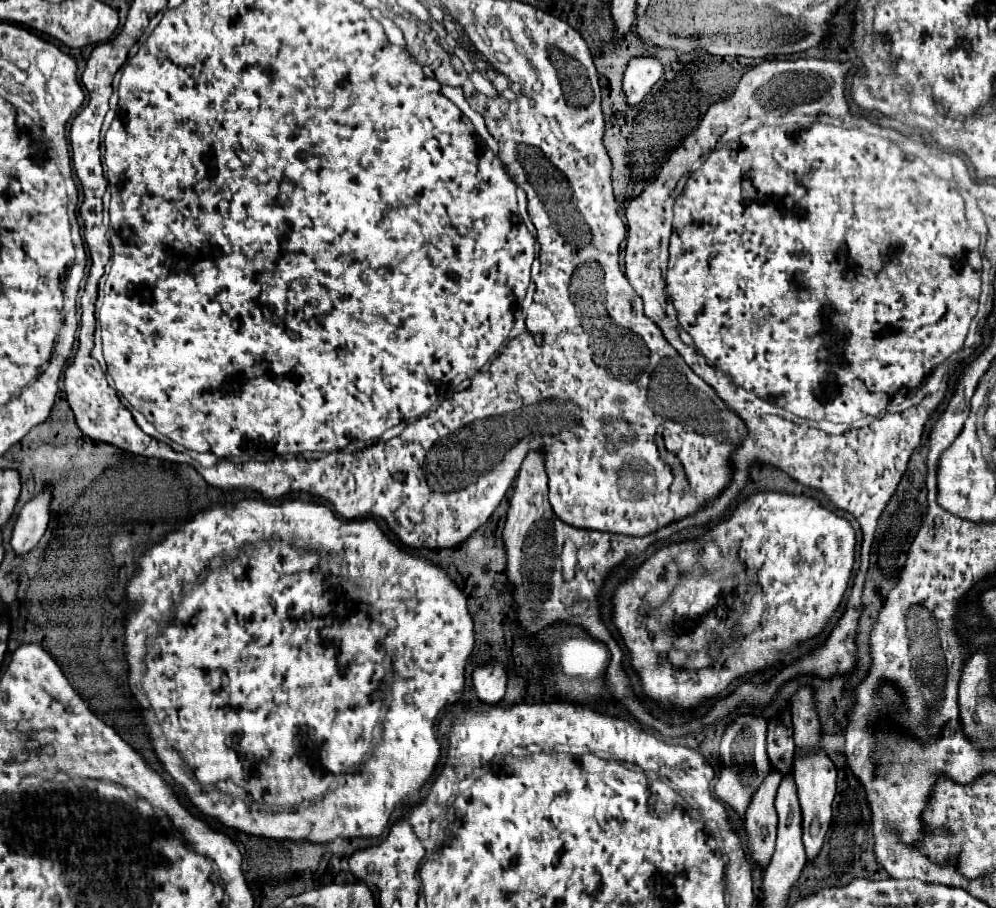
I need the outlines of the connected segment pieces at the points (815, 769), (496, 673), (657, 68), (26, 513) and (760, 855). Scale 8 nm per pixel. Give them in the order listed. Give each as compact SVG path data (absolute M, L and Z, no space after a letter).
M823 753L811 755L811 757L807 757L807 761L793 763L793 779L795 779L795 787L797 787L799 805L801 805L801 827L803 827L805 855L807 855L807 863L811 863L819 855L819 851L823 847L825 833L831 825L831 805L833 805L833 797L835 797L837 769L831 763L831 759L825 757Z
M489 663L485 667L479 667L473 673L473 685L481 703L487 703L487 705L501 703L505 695L505 685L507 685L507 675L503 665Z
M655 57L631 59L623 75L623 91L627 97L627 105L631 107L639 105L661 75L663 75L663 65Z
M43 491L21 509L11 537L11 549L15 555L29 553L43 537L49 523L49 501L51 493Z
M771 769L765 777L745 815L745 831L747 831L747 857L753 865L761 869L769 865L771 855L775 851L775 835L777 835L777 811L775 811L775 793L781 783L781 775Z

